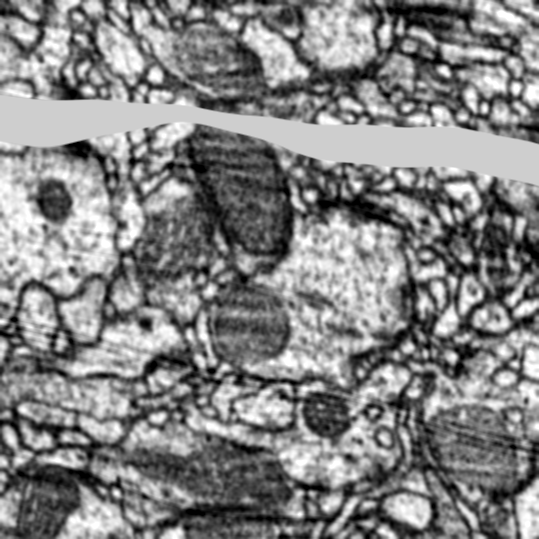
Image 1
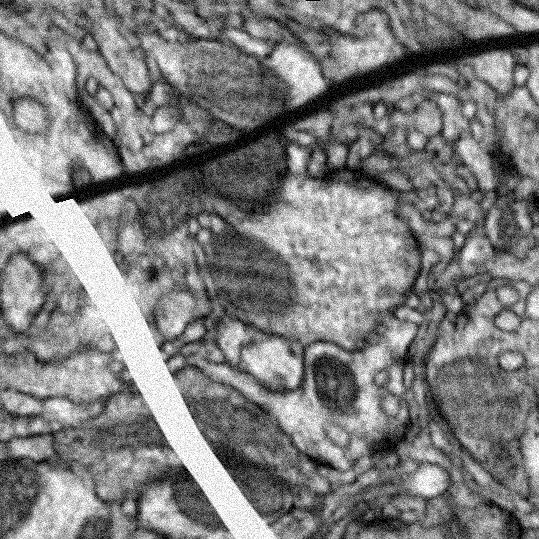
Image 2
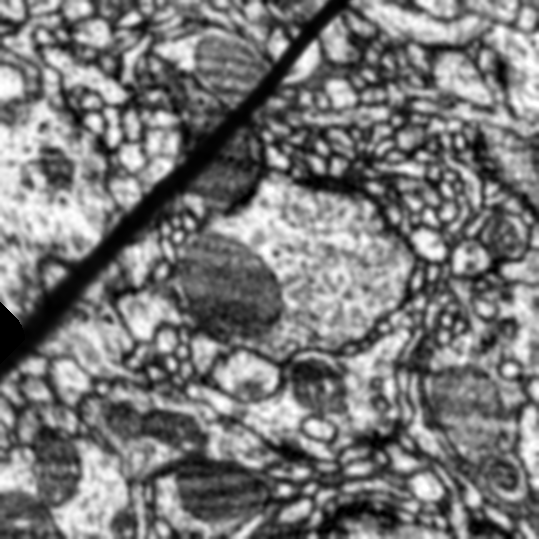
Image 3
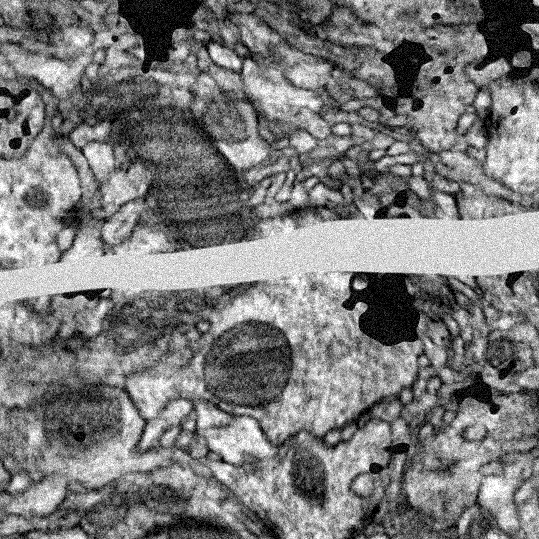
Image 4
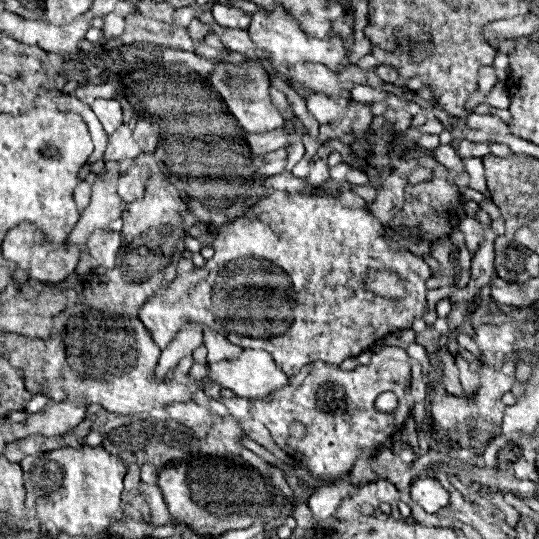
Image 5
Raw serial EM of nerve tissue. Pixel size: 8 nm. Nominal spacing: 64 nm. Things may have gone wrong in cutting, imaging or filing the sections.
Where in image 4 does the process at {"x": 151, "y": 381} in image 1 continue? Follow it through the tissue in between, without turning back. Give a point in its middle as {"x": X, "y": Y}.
{"x": 348, "y": 339}

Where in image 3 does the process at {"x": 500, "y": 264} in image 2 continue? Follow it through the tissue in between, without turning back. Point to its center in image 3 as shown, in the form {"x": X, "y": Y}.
{"x": 536, "y": 267}

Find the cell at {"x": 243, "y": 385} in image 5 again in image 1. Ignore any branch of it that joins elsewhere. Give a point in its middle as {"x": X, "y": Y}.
{"x": 272, "y": 406}

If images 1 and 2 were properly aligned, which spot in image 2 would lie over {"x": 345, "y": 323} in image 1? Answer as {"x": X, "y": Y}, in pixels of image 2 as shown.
{"x": 348, "y": 284}

